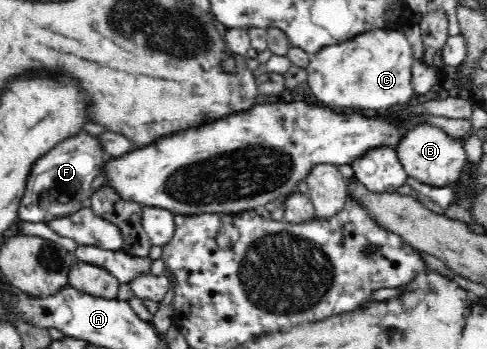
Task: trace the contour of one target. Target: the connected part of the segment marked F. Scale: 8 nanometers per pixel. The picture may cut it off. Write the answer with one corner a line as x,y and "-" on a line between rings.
79,132
60,140
31,165
18,208
18,218
25,222
46,223
88,206
91,184
107,159
96,137
89,133

